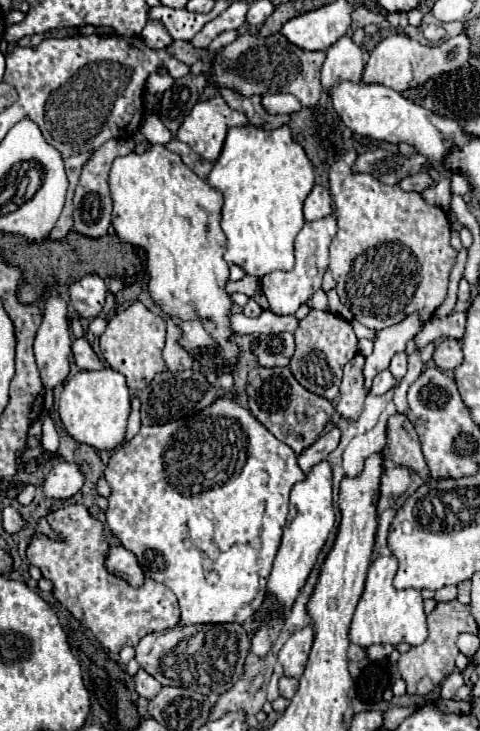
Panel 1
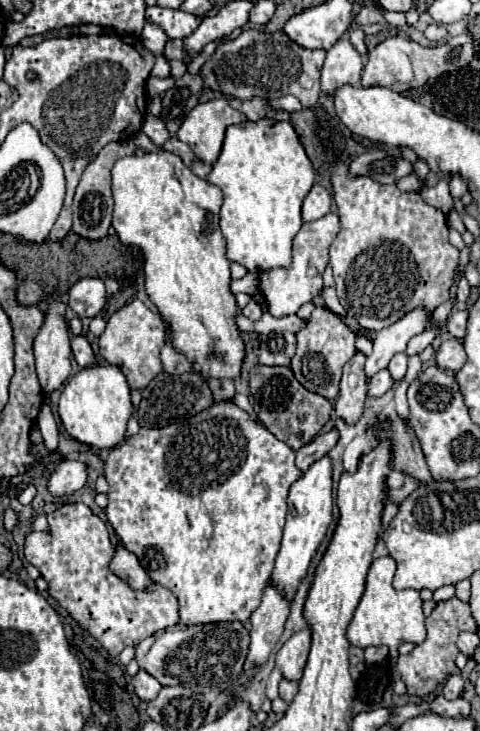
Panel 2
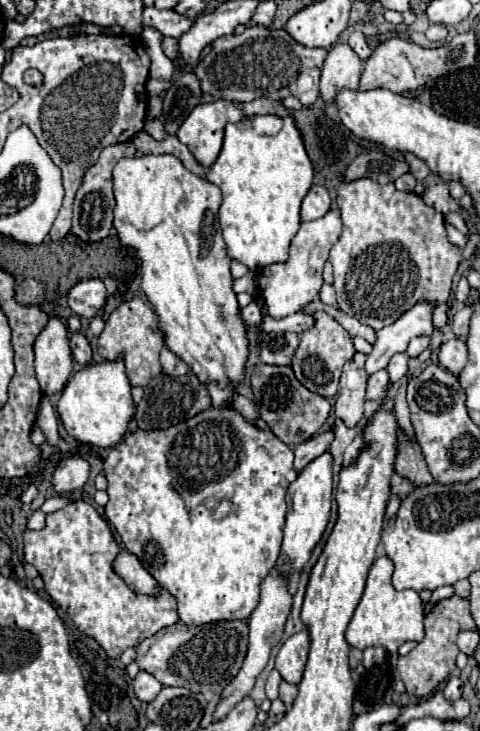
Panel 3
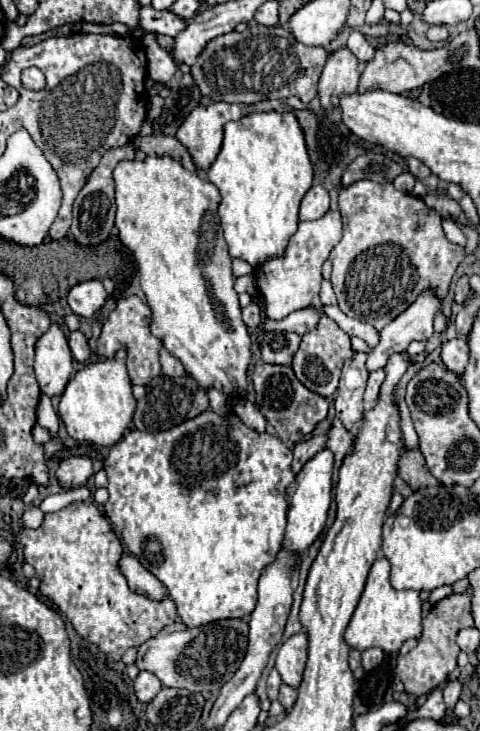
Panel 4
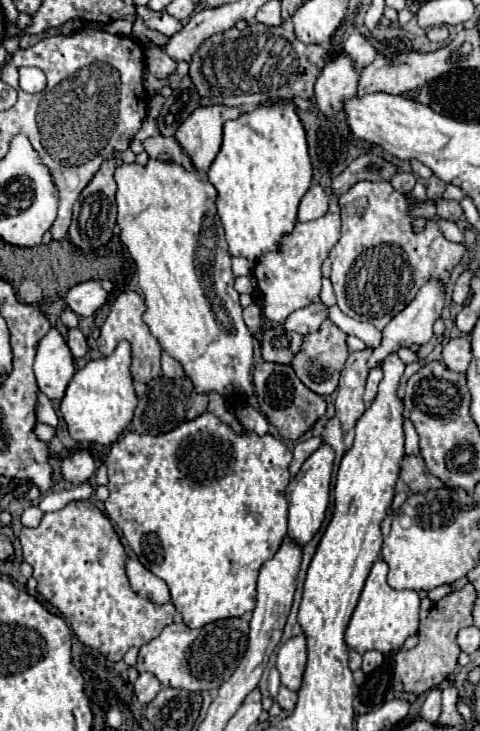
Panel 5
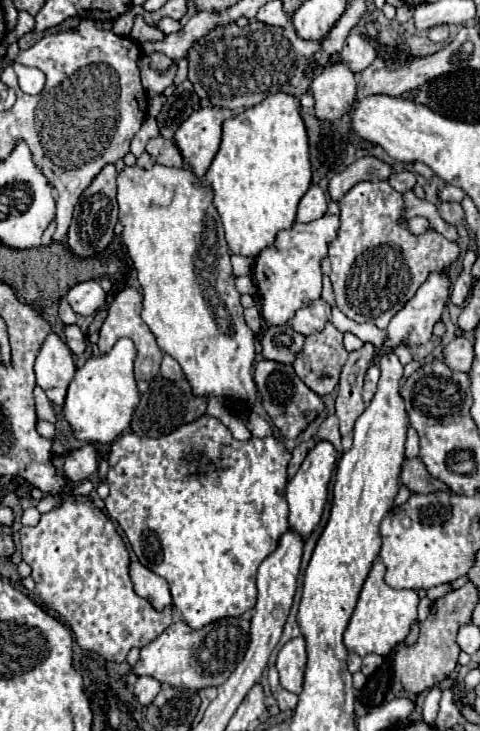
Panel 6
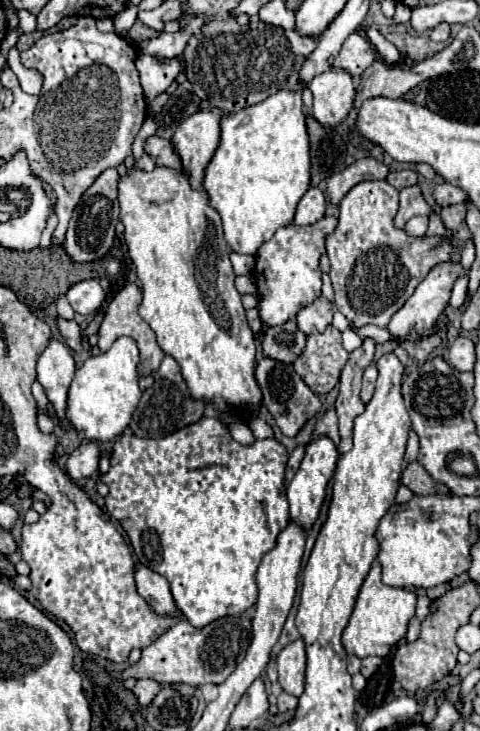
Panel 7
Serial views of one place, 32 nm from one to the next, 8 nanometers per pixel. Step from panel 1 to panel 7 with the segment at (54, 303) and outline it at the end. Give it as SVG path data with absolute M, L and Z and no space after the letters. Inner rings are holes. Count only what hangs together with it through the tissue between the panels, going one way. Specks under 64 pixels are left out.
M54 338L42 352L36 372L38 380L48 396L48 402L54 406L54 416L60 420L60 426L64 430L70 430L70 422L66 420L66 400L68 400L68 388L74 378L74 358L70 348L64 342L56 342Z

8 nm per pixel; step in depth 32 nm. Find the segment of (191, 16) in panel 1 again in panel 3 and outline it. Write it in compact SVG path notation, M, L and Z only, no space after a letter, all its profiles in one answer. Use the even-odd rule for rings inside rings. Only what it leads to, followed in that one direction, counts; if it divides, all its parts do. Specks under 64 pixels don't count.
M152 6L152 8L144 8L142 24L144 24L144 28L154 28L154 30L162 32L164 36L178 38L180 34L188 32L188 28L192 26L192 20L174 10L158 10Z

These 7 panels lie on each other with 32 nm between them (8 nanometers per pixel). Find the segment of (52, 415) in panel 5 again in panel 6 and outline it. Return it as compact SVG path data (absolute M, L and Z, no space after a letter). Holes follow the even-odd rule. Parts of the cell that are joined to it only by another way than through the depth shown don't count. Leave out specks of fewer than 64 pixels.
M38 386L34 388L34 398L36 398L36 414L38 414L38 418L44 418L48 422L56 422L56 414L52 410L52 404L50 404L50 400L44 394L42 388L38 388Z

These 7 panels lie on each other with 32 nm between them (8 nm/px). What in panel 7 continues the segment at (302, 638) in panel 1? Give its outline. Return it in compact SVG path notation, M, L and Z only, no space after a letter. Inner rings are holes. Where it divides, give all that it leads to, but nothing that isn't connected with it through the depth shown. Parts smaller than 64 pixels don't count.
M296 640L288 644L276 658L278 662L278 682L284 692L300 698L304 692L304 670L306 670L306 652L304 642Z

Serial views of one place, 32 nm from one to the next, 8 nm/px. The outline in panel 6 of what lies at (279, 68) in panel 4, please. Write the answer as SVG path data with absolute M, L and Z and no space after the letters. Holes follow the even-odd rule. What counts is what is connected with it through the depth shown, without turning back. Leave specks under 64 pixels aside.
M236 22L228 26L216 26L212 28L204 38L196 40L192 48L188 50L188 80L194 84L194 90L200 98L208 98L212 106L242 112L244 108L256 106L258 102L266 100L268 96L276 92L286 92L294 96L302 96L306 90L310 90L310 78L304 76L304 70L308 64L312 64L314 52L318 52L320 42L302 40L294 28L276 28L266 24L248 24L246 28L238 28Z

